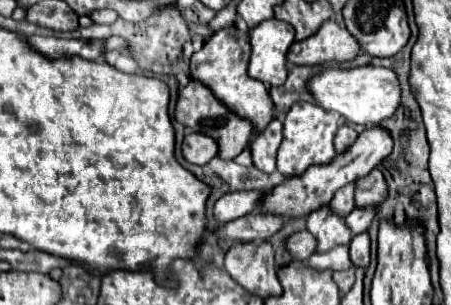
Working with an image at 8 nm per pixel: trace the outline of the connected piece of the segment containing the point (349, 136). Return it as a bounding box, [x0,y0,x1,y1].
[335,125,357,153]

